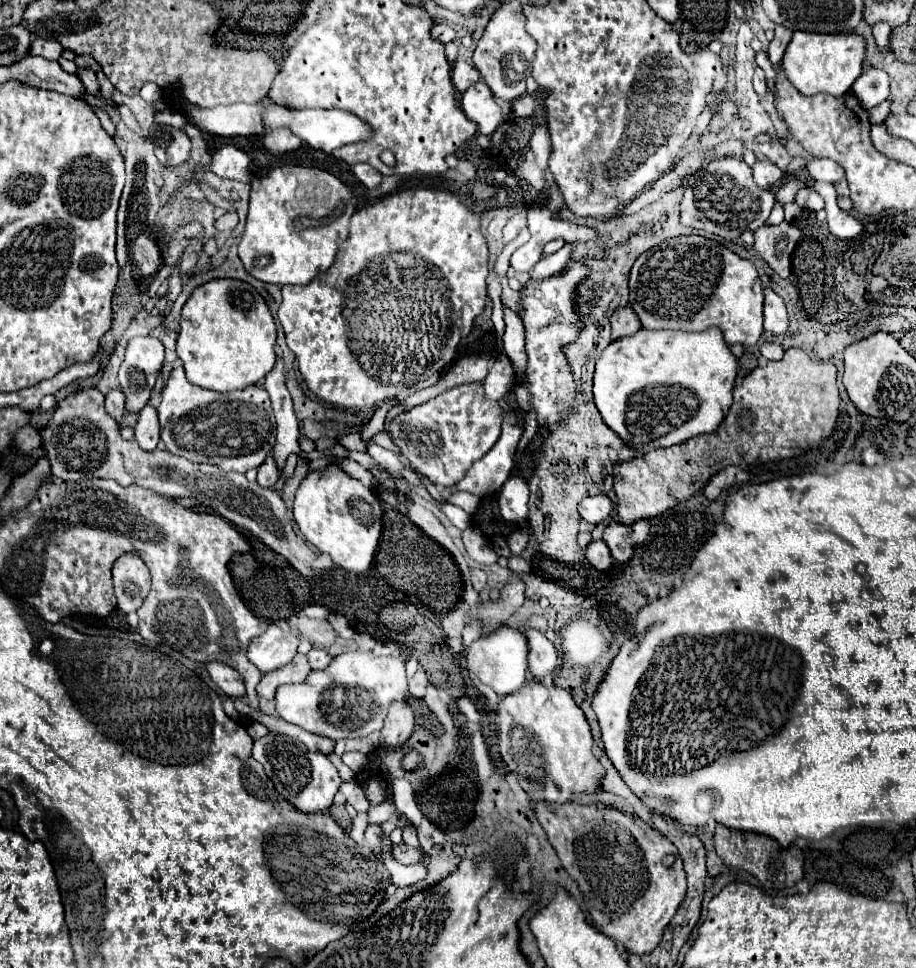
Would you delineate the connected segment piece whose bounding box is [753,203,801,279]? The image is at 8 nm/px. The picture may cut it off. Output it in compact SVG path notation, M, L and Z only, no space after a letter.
M777 203L765 225L759 227L759 231L755 231L753 247L776 274L786 279L792 274L791 257L801 237L801 231L791 223L781 221L783 221L783 207Z

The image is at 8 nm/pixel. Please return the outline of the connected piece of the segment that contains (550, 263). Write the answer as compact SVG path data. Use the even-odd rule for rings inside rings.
M565 245L565 247L559 249L555 255L549 255L549 257L545 257L545 259L541 259L541 261L537 263L537 267L531 271L529 281L537 283L539 279L543 281L543 279L547 279L547 277L551 277L551 275L557 275L557 273L567 265L569 253L571 253L571 247Z

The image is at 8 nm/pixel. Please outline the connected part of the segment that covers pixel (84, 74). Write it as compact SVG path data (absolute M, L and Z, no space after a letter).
M79 69L79 71L77 71L77 75L79 75L79 79L81 79L81 81L83 81L83 85L85 85L85 89L87 89L91 95L99 91L97 77L95 77L95 73L93 73L91 69Z

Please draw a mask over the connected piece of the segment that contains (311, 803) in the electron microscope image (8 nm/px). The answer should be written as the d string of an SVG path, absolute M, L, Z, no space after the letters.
M267 733L253 743L253 757L265 767L265 773L273 781L275 789L301 811L315 813L327 811L331 807L333 797L341 785L341 777L327 755L319 751L309 751L301 741L293 741L285 735Z

